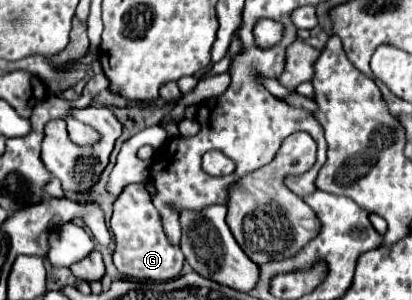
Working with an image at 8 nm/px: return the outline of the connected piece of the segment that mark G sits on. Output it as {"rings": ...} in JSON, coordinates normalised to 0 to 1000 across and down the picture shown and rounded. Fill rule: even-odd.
{"rings":[[[311,617],[277,677],[277,710],[267,730],[267,770],[277,797],[272,870],[282,897],[320,937],[413,937],[437,917],[447,890],[447,850],[422,830],[393,777],[393,737],[383,737],[383,703],[364,670],[364,643],[350,617]]]}

